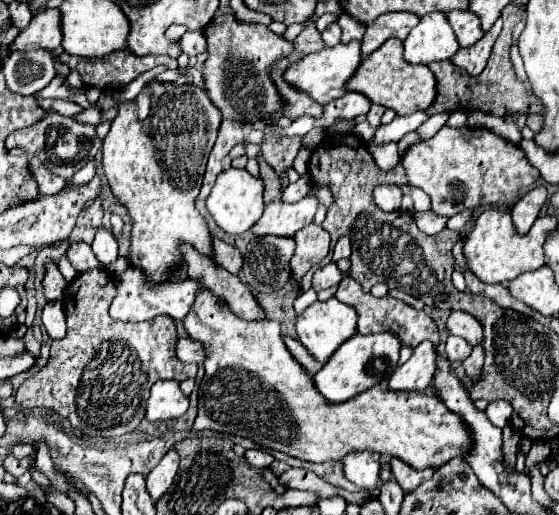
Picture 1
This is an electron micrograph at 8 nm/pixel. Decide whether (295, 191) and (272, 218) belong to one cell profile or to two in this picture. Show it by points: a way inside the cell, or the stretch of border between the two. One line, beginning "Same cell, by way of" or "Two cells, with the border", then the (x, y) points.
Two cells, with the border (282, 200), (285, 203), (293, 204), (297, 203), (297, 201), (303, 200), (309, 194)

